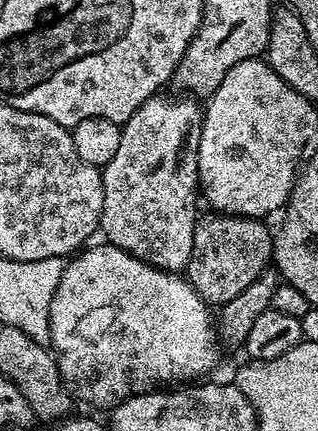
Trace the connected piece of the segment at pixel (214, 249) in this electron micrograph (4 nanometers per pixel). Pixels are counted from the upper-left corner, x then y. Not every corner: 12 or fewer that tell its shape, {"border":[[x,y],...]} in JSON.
{"border":[[198,216],[187,280],[220,307],[270,268],[255,217]]}

